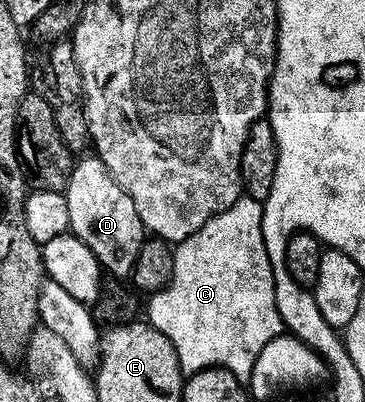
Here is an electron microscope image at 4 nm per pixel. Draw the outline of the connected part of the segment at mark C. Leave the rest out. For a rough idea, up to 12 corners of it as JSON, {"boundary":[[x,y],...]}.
{"boundary":[[261,201],[177,241],[148,323],[249,381],[284,327]]}

